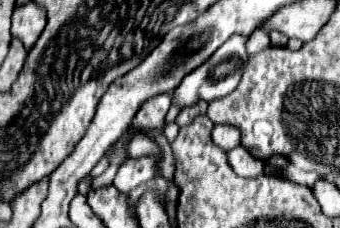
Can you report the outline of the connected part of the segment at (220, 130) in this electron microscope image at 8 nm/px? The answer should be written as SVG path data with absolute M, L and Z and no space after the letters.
M227 124L215 125L211 137L213 142L225 150L231 150L235 146L239 146L239 130L235 126L227 126Z

